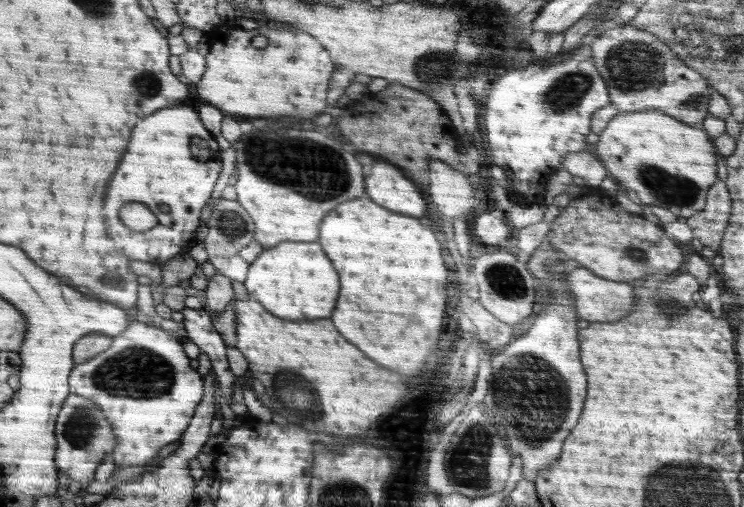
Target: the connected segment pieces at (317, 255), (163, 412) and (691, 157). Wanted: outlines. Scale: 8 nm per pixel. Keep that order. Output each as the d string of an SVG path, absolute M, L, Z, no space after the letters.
M284 241L262 251L250 263L244 286L248 294L278 318L316 320L328 318L338 298L338 274L318 242Z
M132 321L122 334L112 339L108 350L92 357L88 362L76 364L72 371L72 394L92 398L92 402L96 402L104 414L108 414L108 423L115 430L116 438L120 442L112 449L116 467L154 464L156 458L183 436L191 425L195 410L206 396L206 380L202 380L200 374L190 368L190 358L182 350L180 337L188 339L174 332L148 326L146 322Z
M646 109L628 114L620 114L608 121L608 125L600 131L598 142L592 153L602 162L609 177L634 190L644 205L664 207L676 217L688 219L704 209L708 189L716 180L716 152L708 138L708 133L692 128L679 119L672 118L658 109Z

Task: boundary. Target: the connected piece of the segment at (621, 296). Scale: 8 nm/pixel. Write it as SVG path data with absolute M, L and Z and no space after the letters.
M584 267L576 268L566 274L566 282L576 298L576 314L581 320L588 320L590 323L614 322L624 318L628 310L632 312L632 308L636 308L633 284L601 278Z

